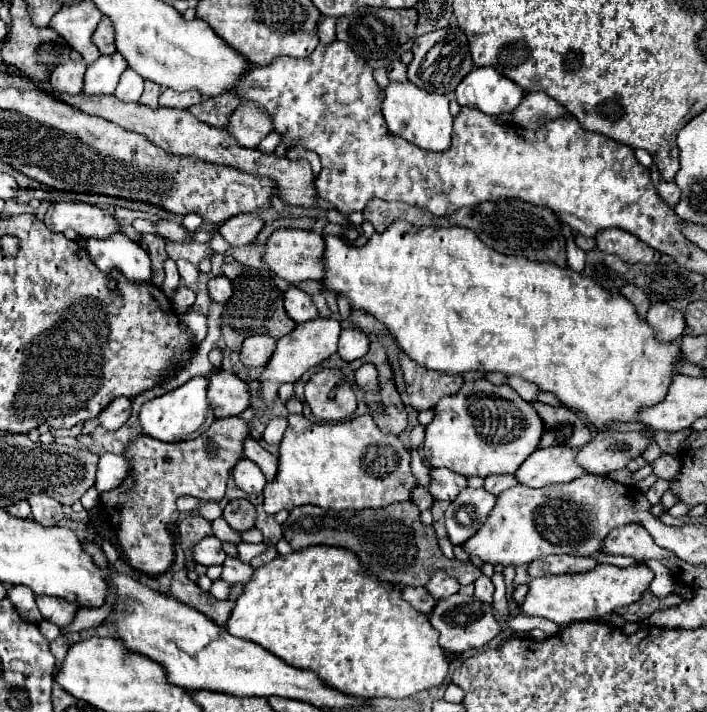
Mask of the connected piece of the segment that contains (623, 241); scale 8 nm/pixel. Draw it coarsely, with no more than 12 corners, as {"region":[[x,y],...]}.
{"region":[[602,230],[596,246],[628,264],[654,264],[660,252],[624,230]]}

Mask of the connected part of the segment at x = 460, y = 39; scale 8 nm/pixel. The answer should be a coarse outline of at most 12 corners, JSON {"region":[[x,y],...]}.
{"region":[[458,26],[418,36],[408,80],[454,92],[474,68]]}

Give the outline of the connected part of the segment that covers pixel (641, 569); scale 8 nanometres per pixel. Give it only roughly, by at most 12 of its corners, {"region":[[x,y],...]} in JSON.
{"region":[[646,564],[530,582],[522,614],[568,626],[630,606]]}

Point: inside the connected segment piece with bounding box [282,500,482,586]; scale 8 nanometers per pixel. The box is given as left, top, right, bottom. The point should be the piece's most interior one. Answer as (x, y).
(390, 542)

